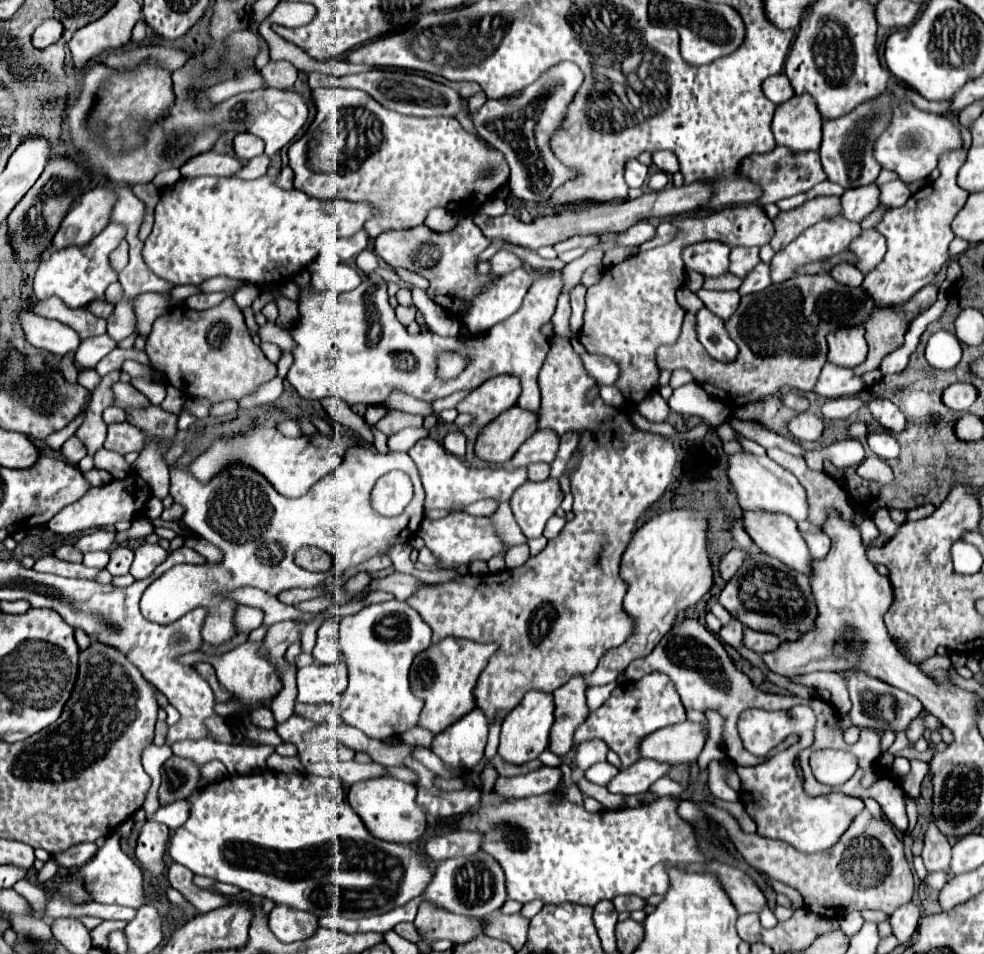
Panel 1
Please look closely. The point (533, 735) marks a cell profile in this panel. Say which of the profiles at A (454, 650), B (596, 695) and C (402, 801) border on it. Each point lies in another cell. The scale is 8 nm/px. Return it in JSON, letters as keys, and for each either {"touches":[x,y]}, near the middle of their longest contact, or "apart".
{"A":"apart","B":"apart","C":"apart"}

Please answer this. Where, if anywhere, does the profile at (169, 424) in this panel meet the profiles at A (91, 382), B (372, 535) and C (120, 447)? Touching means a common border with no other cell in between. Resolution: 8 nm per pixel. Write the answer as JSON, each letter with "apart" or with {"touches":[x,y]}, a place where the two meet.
{"A":"apart","B":{"touches":[169,477]},"C":{"touches":[140,430]}}

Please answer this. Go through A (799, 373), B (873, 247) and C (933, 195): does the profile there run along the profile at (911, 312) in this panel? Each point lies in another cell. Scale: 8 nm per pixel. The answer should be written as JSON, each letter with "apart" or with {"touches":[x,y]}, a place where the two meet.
{"A":{"touches":[869,316]},"B":"apart","C":{"touches":[907,300]}}

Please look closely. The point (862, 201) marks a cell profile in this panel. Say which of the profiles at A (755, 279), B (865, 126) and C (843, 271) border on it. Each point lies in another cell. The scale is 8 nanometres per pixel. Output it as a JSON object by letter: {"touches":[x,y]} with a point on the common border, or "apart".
{"A":"apart","B":{"touches":[861,186]},"C":"apart"}

